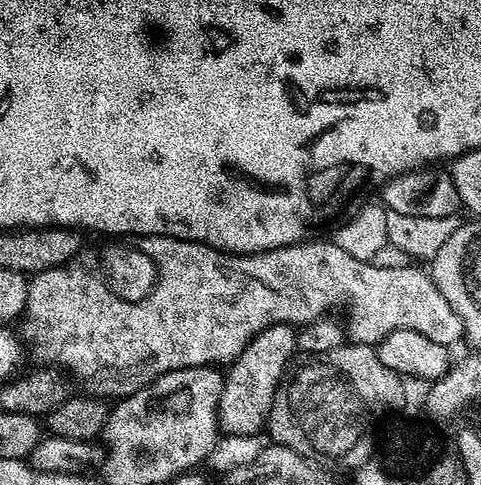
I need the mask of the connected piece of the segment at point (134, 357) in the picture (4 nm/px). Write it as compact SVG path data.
M140 236L137 240L137 247L149 256L156 264L158 280L155 288L150 294L136 303L123 301L115 297L106 286L106 282L98 271L87 264L82 264L82 259L76 258L62 264L59 268L50 268L44 272L36 272L27 282L27 304L23 307L21 323L23 323L23 332L21 336L24 341L31 343L31 352L39 360L44 360L44 365L54 366L59 370L66 370L72 377L76 376L79 380L91 384L89 388L90 395L96 398L122 398L131 396L137 390L141 390L147 384L151 384L158 376L163 376L173 370L182 368L206 368L208 366L227 366L231 361L236 360L245 350L245 346L261 330L265 330L270 324L289 324L292 326L304 326L326 317L331 307L339 308L344 304L347 307L347 320L345 319L345 332L348 337L356 344L376 345L385 338L385 334L393 334L393 330L417 330L417 334L425 334L425 338L430 338L433 342L441 342L448 346L454 346L458 340L464 339L463 323L461 318L445 302L445 294L437 290L437 286L432 282L430 275L423 272L415 266L402 268L395 266L389 269L388 266L379 266L374 262L358 260L353 258L352 254L347 254L334 239L319 240L323 238L311 238L302 244L290 244L284 248L274 248L268 252L249 252L246 254L236 254L234 252L223 252L220 248L214 248L208 244L198 244L192 240L178 240L172 236Z

